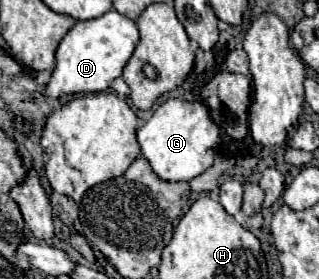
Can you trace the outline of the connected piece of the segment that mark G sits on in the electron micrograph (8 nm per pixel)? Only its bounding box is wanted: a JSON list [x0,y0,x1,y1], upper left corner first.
[137,98,221,182]

